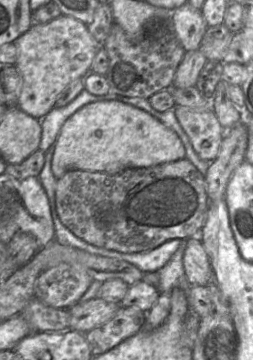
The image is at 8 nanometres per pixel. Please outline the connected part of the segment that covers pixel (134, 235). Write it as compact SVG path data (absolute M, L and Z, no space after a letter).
M188 160L153 167L128 168L117 174L70 170L57 180L56 211L75 236L96 247L122 253L151 251L172 239L187 240L203 228L209 208L205 176Z

